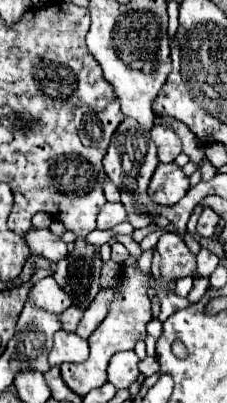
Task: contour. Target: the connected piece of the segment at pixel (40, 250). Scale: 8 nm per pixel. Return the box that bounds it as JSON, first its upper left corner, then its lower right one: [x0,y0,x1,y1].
[21,227,67,263]

